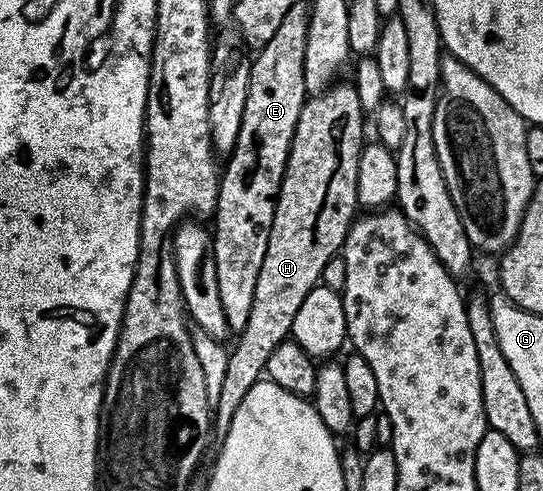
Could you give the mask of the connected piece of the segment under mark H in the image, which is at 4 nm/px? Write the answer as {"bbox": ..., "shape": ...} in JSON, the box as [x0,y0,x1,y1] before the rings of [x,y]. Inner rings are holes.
{"bbox":[210,85,366,445],"shape":[[[355,85],[339,86],[309,97],[298,116],[298,128],[294,132],[286,172],[282,176],[282,188],[280,195],[276,197],[274,224],[270,228],[266,256],[262,256],[262,268],[258,268],[258,284],[254,284],[254,304],[250,308],[250,320],[246,320],[246,328],[239,331],[240,343],[231,347],[222,392],[219,393],[218,406],[214,409],[214,417],[210,422],[210,438],[215,445],[223,445],[224,438],[230,432],[230,420],[234,420],[234,412],[238,412],[238,404],[242,404],[246,392],[250,392],[250,388],[261,381],[266,360],[270,360],[270,352],[274,352],[274,348],[278,348],[278,344],[285,342],[291,335],[294,316],[298,316],[302,300],[310,296],[313,288],[321,285],[326,262],[343,251],[348,229],[357,217],[358,160],[366,142],[366,113],[359,102]]]}

